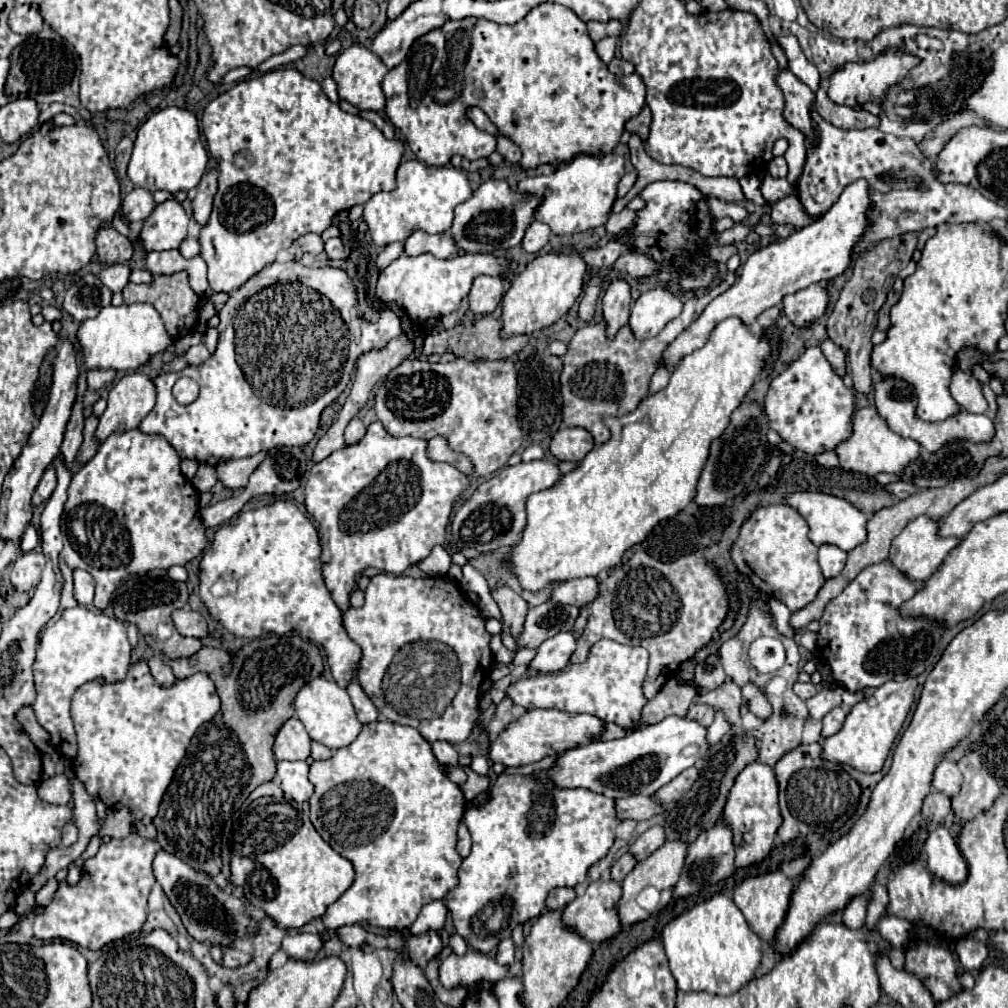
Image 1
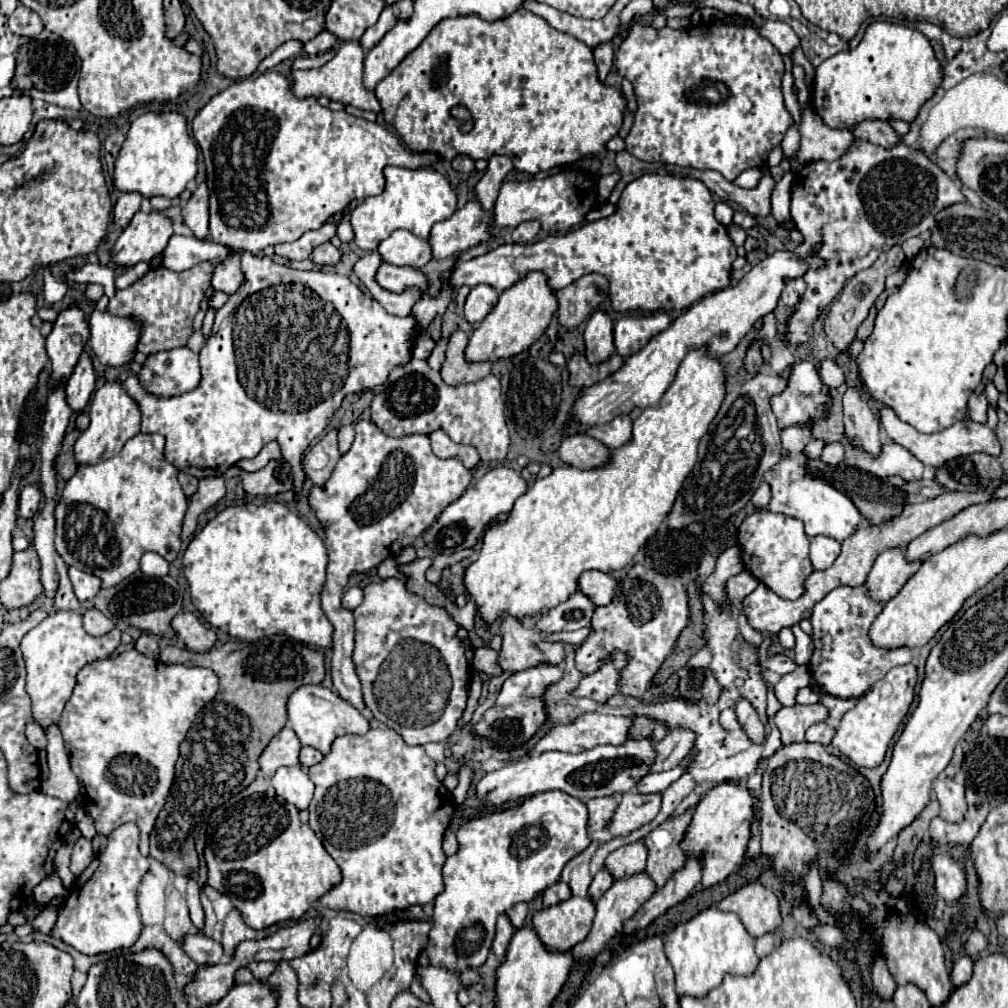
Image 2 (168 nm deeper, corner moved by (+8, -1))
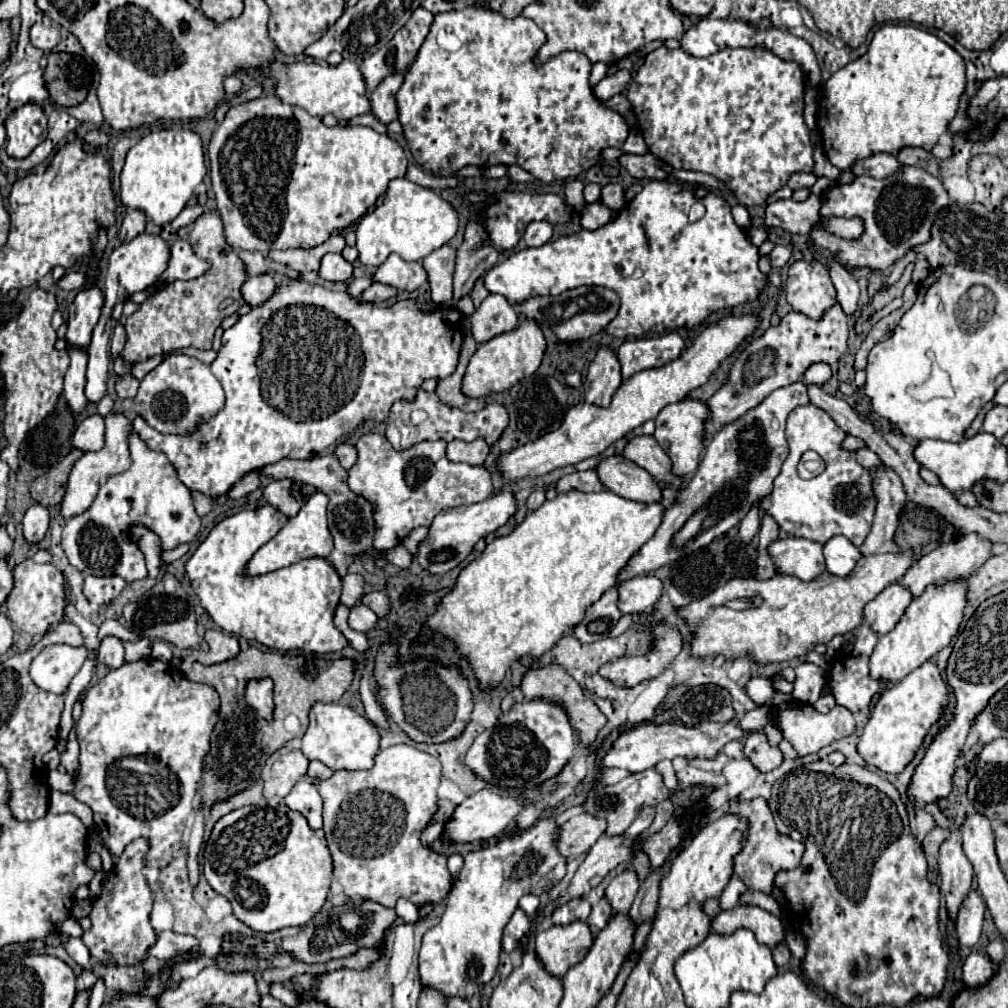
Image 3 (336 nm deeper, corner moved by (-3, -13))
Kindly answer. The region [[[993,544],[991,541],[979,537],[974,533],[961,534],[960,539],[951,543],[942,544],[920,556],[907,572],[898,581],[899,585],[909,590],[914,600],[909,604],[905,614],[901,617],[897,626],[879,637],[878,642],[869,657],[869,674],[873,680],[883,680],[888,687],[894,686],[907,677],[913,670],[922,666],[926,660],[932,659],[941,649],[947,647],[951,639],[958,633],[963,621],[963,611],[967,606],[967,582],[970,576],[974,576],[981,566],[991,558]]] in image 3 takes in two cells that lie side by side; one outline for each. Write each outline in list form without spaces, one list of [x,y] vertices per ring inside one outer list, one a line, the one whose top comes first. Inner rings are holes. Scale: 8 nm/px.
[[[961,534],[960,539],[957,541],[942,544],[935,548],[935,550],[927,552],[925,556],[920,556],[908,568],[898,583],[903,588],[906,588],[906,590],[909,590],[913,598],[919,598],[919,596],[923,595],[925,589],[931,585],[944,586],[944,584],[958,582],[958,580],[969,579],[991,558],[993,546],[991,541],[979,537],[977,534]]]
[[[962,579],[944,586],[931,585],[923,595],[914,598],[897,626],[879,637],[869,657],[871,679],[883,680],[888,687],[894,686],[950,644],[963,621],[963,611],[967,606],[967,582],[968,579]]]

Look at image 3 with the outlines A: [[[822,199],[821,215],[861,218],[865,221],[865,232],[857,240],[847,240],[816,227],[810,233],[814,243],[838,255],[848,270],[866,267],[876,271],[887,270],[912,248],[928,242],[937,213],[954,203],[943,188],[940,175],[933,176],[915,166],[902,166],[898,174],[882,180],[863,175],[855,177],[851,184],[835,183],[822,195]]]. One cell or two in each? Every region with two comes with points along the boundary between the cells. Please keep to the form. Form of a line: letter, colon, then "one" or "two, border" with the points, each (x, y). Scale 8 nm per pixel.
A: one

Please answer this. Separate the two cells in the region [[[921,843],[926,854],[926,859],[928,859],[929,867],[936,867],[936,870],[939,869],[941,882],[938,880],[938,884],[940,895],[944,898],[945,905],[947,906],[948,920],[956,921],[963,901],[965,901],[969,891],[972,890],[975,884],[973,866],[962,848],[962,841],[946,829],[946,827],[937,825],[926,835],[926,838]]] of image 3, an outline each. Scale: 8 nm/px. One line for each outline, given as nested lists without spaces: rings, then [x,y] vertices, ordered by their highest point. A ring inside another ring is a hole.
[[[937,825],[921,841],[929,867],[936,867],[938,865],[938,853],[941,844],[943,844],[945,839],[950,838],[950,835],[952,835],[952,832],[946,829],[946,827]]]
[[[955,836],[944,840],[938,853],[940,895],[945,900],[949,919],[956,921],[961,905],[975,884],[973,866],[962,848],[962,841]]]

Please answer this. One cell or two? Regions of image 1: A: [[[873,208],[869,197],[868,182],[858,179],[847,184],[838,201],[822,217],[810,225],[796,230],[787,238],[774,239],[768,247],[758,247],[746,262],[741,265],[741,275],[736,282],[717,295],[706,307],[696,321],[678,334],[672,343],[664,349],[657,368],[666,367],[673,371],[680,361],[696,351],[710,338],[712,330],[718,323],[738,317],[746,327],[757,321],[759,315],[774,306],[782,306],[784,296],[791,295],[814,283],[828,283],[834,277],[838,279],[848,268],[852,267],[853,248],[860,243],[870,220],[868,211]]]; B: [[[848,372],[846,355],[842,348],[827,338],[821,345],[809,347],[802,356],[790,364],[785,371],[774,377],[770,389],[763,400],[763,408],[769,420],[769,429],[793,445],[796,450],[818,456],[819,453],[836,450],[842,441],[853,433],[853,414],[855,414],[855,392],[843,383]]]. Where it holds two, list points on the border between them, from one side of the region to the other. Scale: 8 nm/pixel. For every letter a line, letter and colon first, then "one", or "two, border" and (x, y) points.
A: one
B: two, border (819, 345), (821, 353), (831, 368), (842, 379)

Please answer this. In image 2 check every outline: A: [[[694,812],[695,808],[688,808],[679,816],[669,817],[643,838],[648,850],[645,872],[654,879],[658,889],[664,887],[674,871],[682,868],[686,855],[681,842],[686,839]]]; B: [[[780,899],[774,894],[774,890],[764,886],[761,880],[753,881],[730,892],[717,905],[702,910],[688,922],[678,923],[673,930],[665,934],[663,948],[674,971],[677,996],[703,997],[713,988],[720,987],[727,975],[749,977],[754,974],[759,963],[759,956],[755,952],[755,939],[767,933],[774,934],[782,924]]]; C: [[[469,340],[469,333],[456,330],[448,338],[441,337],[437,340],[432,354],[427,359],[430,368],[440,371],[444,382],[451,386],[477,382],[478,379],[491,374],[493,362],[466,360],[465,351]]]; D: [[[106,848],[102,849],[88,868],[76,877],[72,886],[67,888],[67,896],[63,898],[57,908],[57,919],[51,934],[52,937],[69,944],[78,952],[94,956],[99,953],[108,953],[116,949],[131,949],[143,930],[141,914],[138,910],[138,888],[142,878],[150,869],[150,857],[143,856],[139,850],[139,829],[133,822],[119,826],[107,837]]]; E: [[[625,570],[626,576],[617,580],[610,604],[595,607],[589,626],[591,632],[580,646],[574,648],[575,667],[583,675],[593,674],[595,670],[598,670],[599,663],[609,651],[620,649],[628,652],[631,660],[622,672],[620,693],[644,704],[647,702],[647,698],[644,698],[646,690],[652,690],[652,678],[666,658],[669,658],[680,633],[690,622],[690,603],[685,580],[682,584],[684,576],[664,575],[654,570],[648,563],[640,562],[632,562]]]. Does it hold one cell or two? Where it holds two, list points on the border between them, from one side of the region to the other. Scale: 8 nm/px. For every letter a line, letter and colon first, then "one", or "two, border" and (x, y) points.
A: one
B: two, border (717, 905), (719, 909), (733, 911), (739, 917), (743, 927), (755, 938)
C: two, border (446, 338), (444, 359), (441, 363), (440, 371)
D: one
E: one

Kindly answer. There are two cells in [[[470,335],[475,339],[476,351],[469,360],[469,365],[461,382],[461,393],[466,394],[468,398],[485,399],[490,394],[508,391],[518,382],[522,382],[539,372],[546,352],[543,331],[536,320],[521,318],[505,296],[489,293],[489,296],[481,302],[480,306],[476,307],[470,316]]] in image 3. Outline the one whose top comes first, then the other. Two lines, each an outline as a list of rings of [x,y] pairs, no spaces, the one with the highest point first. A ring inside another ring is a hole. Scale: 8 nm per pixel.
[[[489,293],[470,316],[470,335],[476,345],[484,344],[499,334],[515,330],[520,321],[521,316],[505,296]]]
[[[521,318],[515,330],[476,345],[476,351],[469,360],[461,382],[461,393],[471,399],[485,399],[490,394],[508,391],[518,382],[537,374],[546,352],[545,341],[543,331],[536,320]]]

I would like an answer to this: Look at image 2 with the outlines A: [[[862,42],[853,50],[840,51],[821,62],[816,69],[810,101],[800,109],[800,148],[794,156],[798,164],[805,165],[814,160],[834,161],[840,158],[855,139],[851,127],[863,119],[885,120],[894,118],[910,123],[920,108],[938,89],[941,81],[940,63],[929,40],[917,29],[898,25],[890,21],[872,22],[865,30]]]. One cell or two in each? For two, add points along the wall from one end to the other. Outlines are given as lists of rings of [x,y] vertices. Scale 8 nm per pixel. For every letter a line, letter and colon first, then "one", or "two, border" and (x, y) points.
A: two, border (808, 103), (830, 127), (850, 129)

